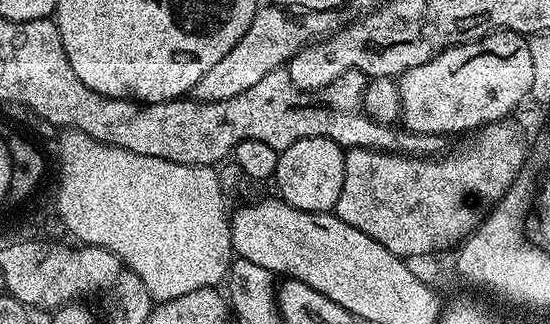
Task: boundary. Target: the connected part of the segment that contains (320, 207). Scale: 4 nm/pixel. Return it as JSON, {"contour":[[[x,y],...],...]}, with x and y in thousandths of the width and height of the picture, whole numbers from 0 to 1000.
{"contour":[[[553,423],[504,478],[500,568],[509,617],[553,657],[596,657],[611,648],[616,590],[624,590],[624,515],[629,463],[593,423]]]}

